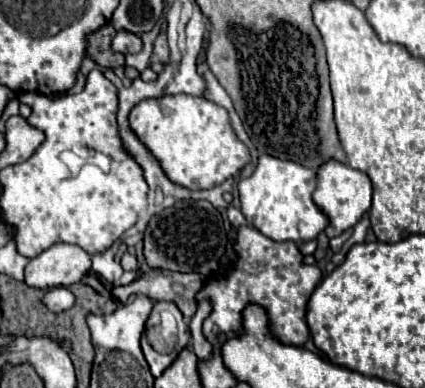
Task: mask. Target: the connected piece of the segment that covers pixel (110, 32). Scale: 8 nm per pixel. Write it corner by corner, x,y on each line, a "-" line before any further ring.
103,25
95,33
87,35
87,57
93,59
97,65
107,67
107,69
117,69
125,65
125,55
123,53
113,53
109,49
111,39
115,37
113,25

